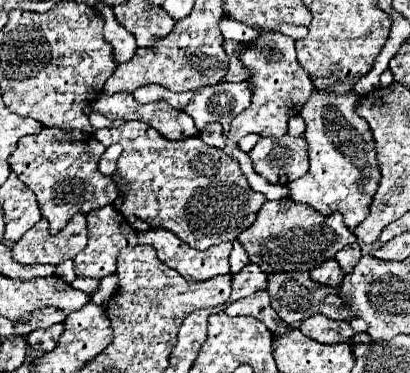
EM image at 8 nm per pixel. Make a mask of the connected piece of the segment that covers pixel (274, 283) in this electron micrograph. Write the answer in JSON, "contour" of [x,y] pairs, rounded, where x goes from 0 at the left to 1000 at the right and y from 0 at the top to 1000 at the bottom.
{"contour":[[[663,732],[654,743],[649,780],[663,796],[668,834],[698,866],[741,861],[741,855],[751,855],[751,850],[761,850],[771,839],[795,845],[795,850],[820,855],[820,861],[854,861],[854,855],[863,855],[863,839],[854,834],[854,823],[829,796],[829,775],[824,769],[810,775],[800,764],[780,764],[780,759],[761,753],[751,732]]]}

